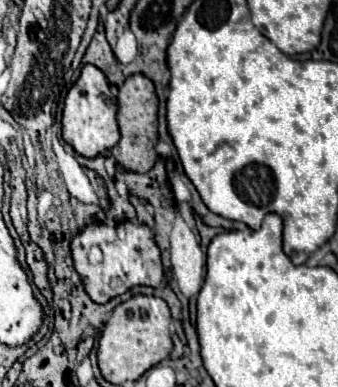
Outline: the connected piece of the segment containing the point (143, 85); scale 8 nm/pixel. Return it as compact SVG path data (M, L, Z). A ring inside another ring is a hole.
M130 76L118 92L118 126L120 126L120 142L110 150L116 162L130 172L148 172L156 162L156 144L158 144L158 98L154 92L154 84L146 80L146 76Z

